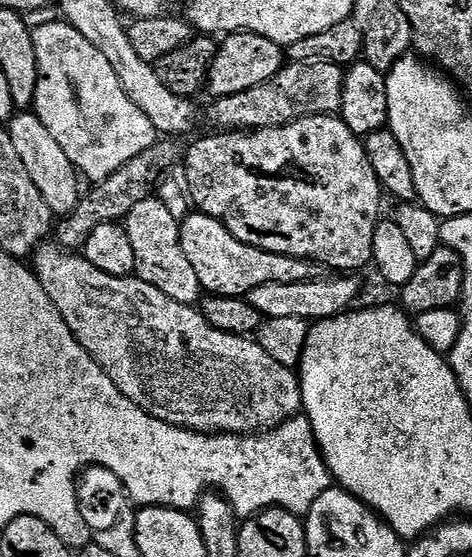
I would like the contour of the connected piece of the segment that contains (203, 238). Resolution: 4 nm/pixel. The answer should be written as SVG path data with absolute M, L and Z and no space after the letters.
M189 213L179 225L181 249L185 249L185 257L189 265L197 272L197 281L204 292L225 297L245 297L257 285L266 283L284 283L297 285L311 283L314 279L326 279L329 268L324 263L315 263L311 259L285 257L281 253L269 253L257 249L253 245L245 245L245 241L237 241L233 233L221 220L202 213Z

